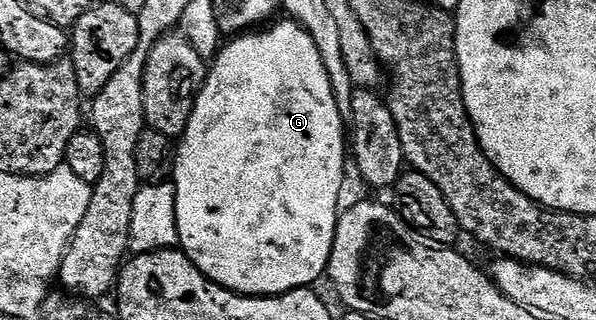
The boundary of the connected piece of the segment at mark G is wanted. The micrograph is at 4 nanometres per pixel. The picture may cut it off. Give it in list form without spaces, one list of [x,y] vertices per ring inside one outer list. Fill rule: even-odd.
[[[285,19],[279,23],[275,29],[263,28],[261,31],[247,31],[241,35],[235,36],[233,39],[221,46],[220,52],[213,58],[212,64],[209,66],[208,72],[204,77],[204,84],[199,88],[198,95],[194,99],[194,110],[190,112],[190,118],[186,124],[186,130],[182,132],[180,140],[176,145],[176,152],[172,157],[172,173],[174,169],[174,178],[172,184],[174,186],[174,198],[176,199],[176,227],[178,228],[178,245],[181,252],[195,267],[200,270],[203,275],[210,281],[215,281],[220,287],[230,289],[234,293],[241,293],[244,297],[276,297],[279,293],[290,293],[293,289],[304,289],[313,286],[313,281],[323,280],[324,274],[327,272],[330,264],[330,252],[334,246],[334,228],[338,225],[340,216],[340,208],[338,209],[338,196],[342,193],[342,176],[346,173],[346,165],[348,169],[348,137],[344,130],[344,119],[340,117],[338,111],[339,100],[334,96],[334,88],[331,87],[330,76],[323,67],[322,57],[319,54],[318,46],[314,40],[298,23],[292,19]]]

